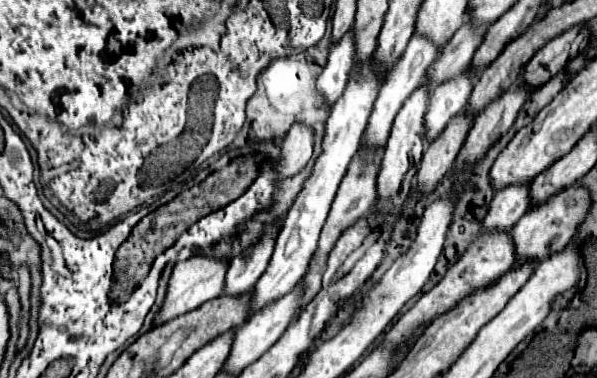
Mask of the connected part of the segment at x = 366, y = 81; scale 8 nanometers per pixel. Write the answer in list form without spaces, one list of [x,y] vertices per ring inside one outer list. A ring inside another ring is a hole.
[[[368,58],[366,62],[358,62],[350,76],[348,76],[348,84],[346,90],[342,92],[342,98],[338,98],[338,102],[332,106],[330,110],[330,118],[326,120],[326,132],[324,132],[324,142],[322,142],[322,154],[316,160],[314,172],[312,176],[306,180],[304,190],[298,194],[296,202],[292,204],[292,208],[288,210],[282,230],[276,238],[276,246],[274,246],[274,254],[268,262],[266,272],[260,276],[260,280],[256,282],[254,290],[252,290],[252,298],[250,298],[250,306],[248,306],[248,318],[254,316],[254,312],[262,310],[266,304],[270,306],[270,302],[276,302],[278,298],[282,298],[282,294],[290,294],[290,290],[294,290],[294,286],[304,278],[310,258],[316,250],[318,244],[318,234],[320,228],[328,216],[330,204],[334,200],[334,194],[338,190],[338,184],[342,180],[342,176],[346,174],[346,168],[354,156],[354,152],[360,146],[362,134],[366,130],[366,122],[370,118],[370,110],[374,106],[374,98],[378,96],[378,90],[382,86],[380,74],[378,74],[378,62],[376,58]]]

